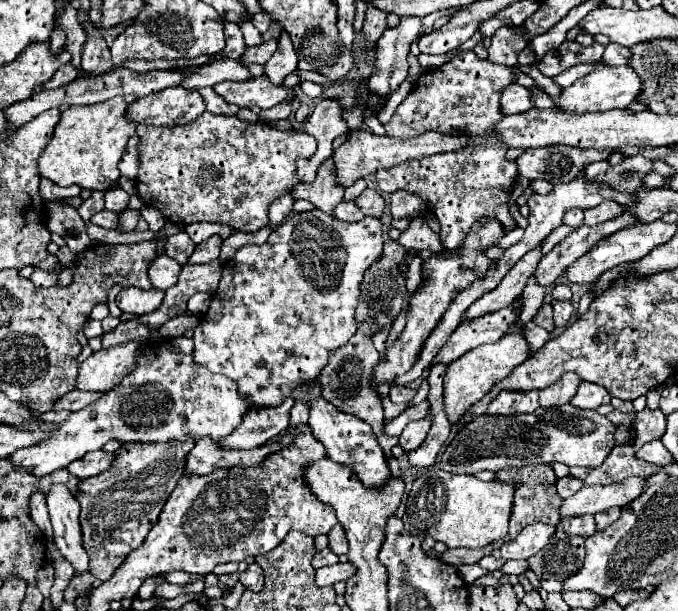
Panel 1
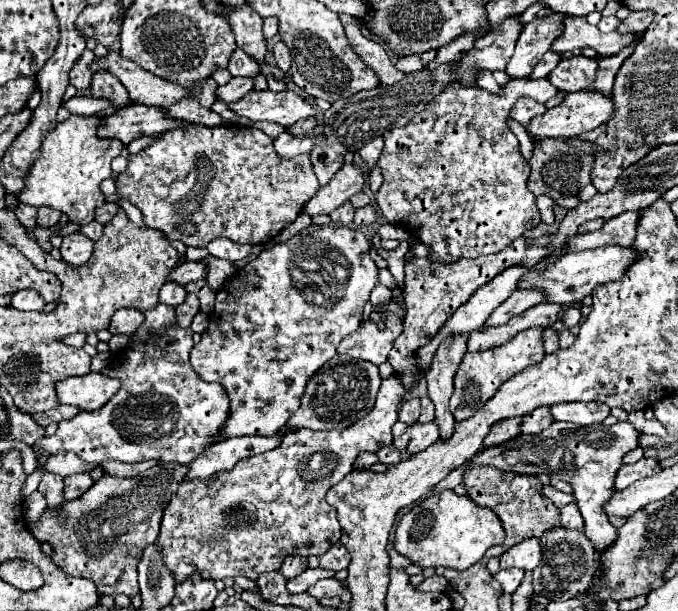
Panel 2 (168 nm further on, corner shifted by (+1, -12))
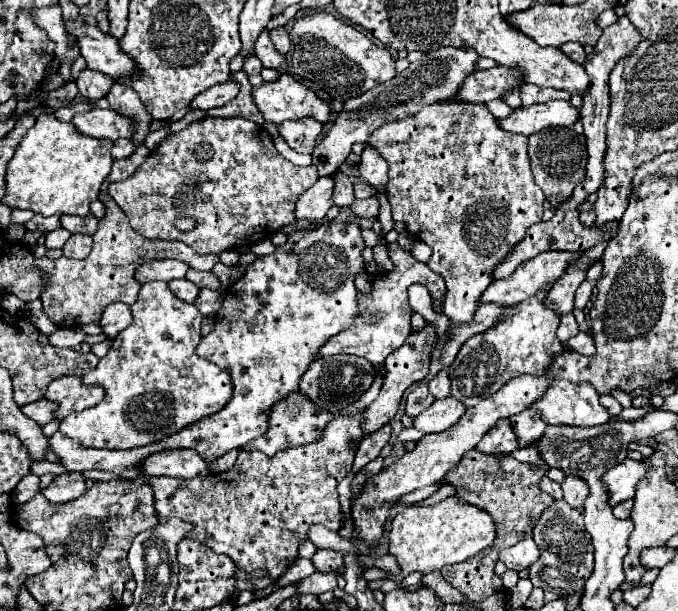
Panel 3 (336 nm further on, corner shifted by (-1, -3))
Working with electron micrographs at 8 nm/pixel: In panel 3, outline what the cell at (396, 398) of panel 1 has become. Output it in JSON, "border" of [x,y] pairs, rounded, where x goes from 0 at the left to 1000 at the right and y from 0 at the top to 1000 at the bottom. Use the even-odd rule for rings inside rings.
{"border":[[[618,627],[612,630],[603,646],[600,646],[600,656],[597,656],[597,676],[603,682],[615,682],[621,673],[627,673],[636,660],[642,656],[642,650],[633,643],[630,630],[627,627]]]}

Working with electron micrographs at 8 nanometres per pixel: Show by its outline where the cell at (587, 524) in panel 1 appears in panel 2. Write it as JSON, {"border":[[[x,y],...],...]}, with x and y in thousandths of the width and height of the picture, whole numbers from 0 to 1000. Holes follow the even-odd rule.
{"border":[[[839,825],[827,835],[827,861],[830,864],[839,864],[839,867],[851,867],[851,871],[860,871],[860,861],[863,861],[863,851],[851,831],[851,825]]]}

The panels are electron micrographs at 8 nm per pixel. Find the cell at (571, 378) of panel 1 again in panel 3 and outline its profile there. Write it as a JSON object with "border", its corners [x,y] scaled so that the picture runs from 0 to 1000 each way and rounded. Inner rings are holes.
{"border":[[[774,669],[757,682],[751,682],[754,699],[763,712],[763,725],[765,732],[780,732],[783,725],[795,722],[804,712],[804,692],[798,692],[798,679],[792,679],[792,673],[786,669]]]}

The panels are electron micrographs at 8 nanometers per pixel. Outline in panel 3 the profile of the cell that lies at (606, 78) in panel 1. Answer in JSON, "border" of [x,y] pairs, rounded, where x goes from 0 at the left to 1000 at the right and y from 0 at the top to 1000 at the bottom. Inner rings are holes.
{"border":[[[810,165],[786,175],[757,178],[745,195],[733,195],[733,205],[751,218],[768,218],[774,224],[798,214],[801,208],[845,208],[854,198],[854,182],[839,165]]]}

